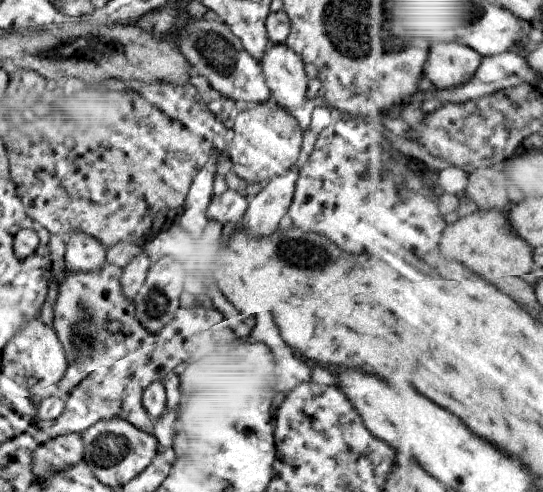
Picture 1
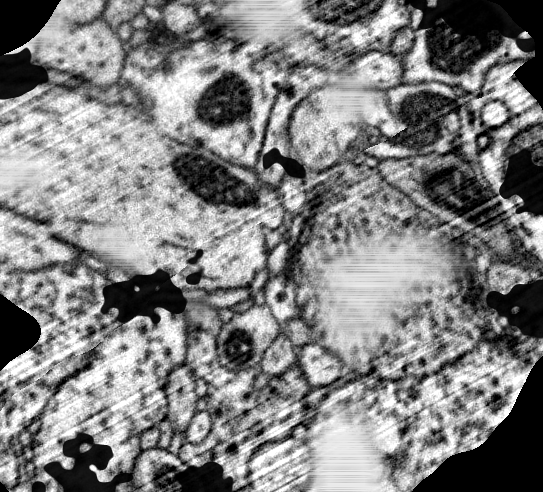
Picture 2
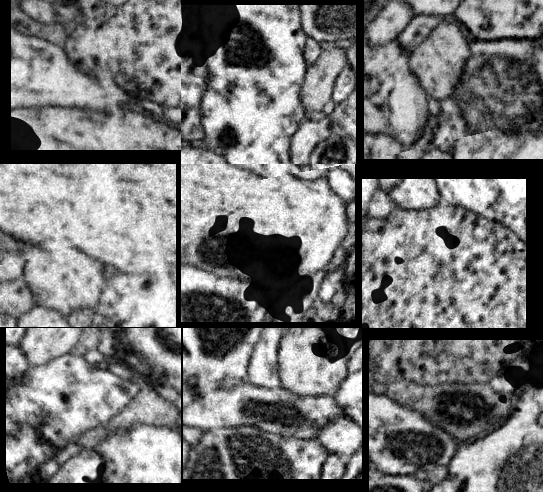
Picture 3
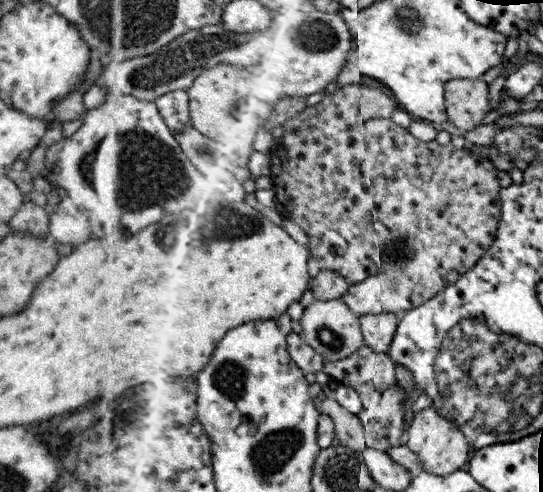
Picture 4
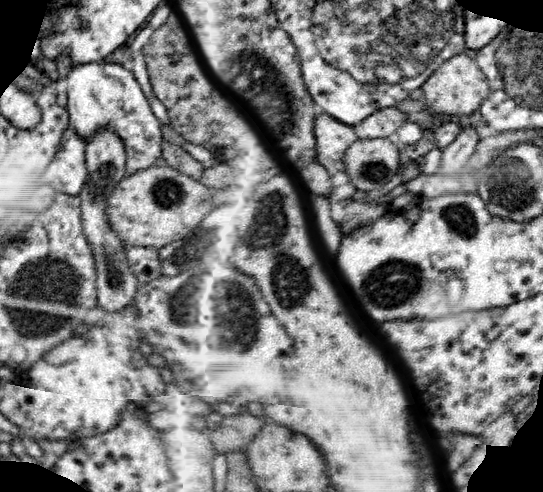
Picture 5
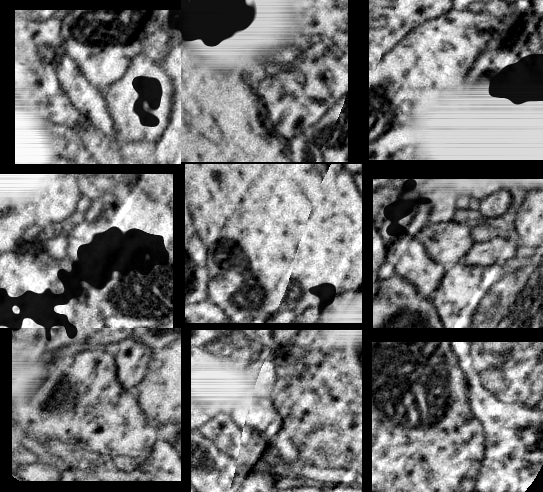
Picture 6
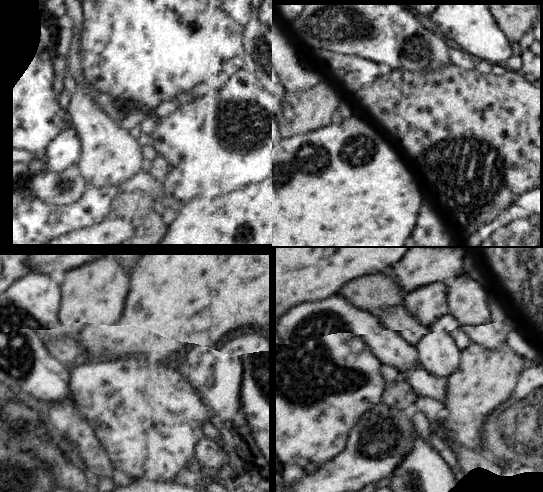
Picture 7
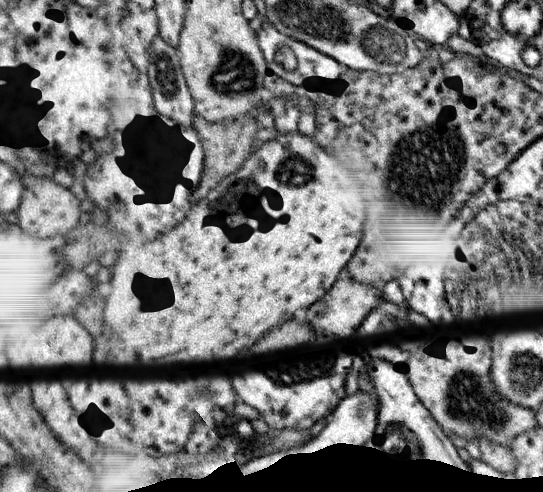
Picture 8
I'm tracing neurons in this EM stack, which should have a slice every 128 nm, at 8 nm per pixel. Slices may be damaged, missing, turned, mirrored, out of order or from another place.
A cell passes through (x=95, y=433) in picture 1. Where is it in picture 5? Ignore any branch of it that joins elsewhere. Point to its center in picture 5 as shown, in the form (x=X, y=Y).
(x=522, y=184)

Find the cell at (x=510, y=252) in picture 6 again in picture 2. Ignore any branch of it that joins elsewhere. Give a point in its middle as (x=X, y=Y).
(x=280, y=358)

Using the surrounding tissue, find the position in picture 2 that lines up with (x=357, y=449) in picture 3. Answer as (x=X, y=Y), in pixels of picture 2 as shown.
(x=419, y=65)

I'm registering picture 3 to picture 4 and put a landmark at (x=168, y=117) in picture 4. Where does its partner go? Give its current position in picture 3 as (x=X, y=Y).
(x=257, y=365)

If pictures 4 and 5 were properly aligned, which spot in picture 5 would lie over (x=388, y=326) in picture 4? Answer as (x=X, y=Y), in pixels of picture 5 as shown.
(x=321, y=113)

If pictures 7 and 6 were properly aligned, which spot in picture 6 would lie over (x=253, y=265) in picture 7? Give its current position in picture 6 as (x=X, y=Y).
(x=252, y=183)

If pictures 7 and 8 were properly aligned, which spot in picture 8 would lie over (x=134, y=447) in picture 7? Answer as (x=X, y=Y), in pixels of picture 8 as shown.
(x=121, y=417)

